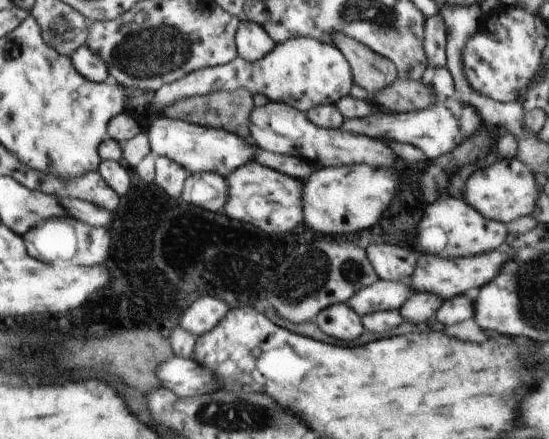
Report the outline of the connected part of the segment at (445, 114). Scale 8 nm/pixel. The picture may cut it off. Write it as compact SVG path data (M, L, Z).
M457 94L440 99L426 109L391 114L376 111L363 118L346 119L342 124L343 130L354 135L366 136L387 143L416 146L427 155L429 161L450 153L460 142L472 137L481 127L485 127L485 124L478 112L472 106L465 104Z

